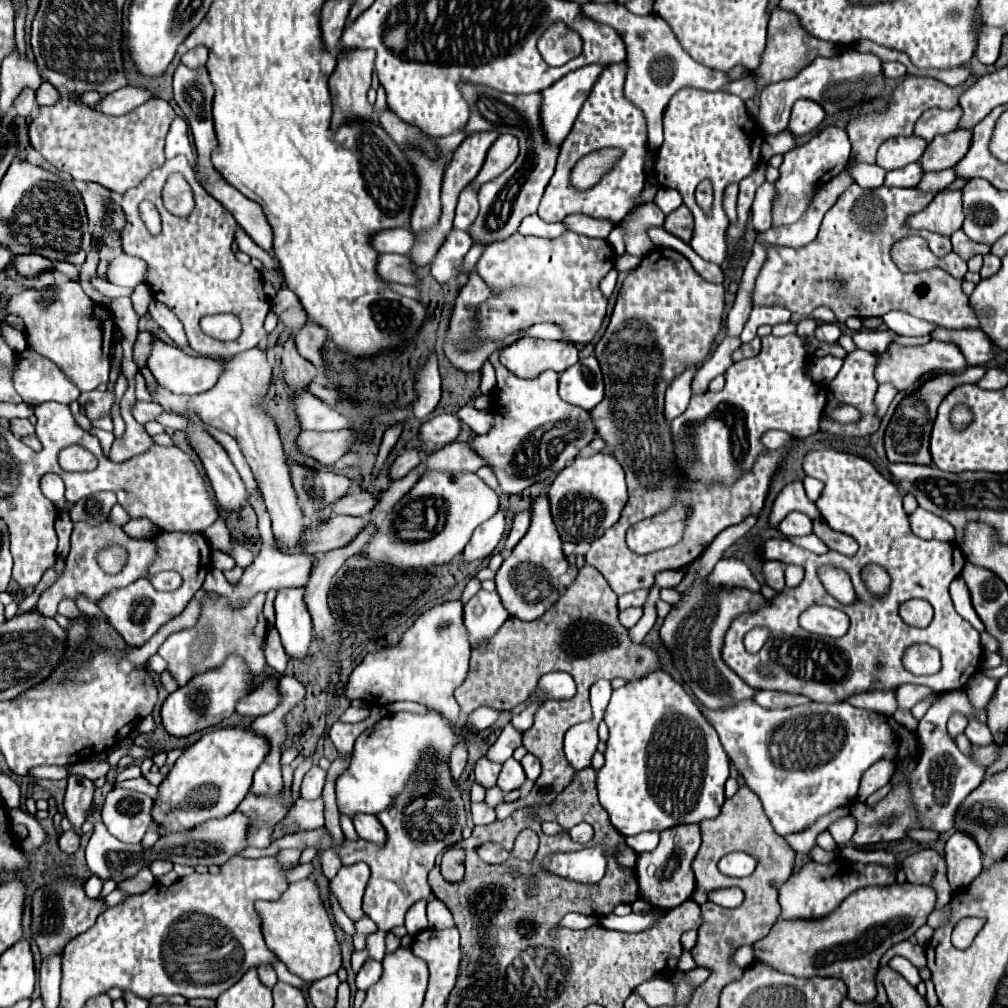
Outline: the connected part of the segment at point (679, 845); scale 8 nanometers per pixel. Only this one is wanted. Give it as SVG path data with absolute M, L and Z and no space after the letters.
M676 825L660 833L660 843L654 851L640 853L636 861L636 877L642 889L642 899L652 901L654 907L674 909L690 899L694 893L696 881L692 873L692 861L700 849L700 825Z

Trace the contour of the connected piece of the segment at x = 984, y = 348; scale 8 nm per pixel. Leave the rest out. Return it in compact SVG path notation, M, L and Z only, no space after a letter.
M938 327L932 331L932 339L940 341L954 341L962 349L968 365L984 365L994 359L996 345L990 341L990 337L980 329L944 329Z

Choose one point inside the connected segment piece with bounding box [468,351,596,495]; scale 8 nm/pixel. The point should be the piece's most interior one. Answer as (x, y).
(536, 435)

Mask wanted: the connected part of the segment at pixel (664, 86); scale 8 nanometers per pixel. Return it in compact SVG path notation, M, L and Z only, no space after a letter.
M586 3L582 5L586 17L606 23L620 31L620 37L626 43L626 99L632 101L638 109L642 109L648 125L648 147L650 151L658 151L662 145L662 113L676 93L682 87L694 87L704 91L724 91L730 83L728 73L714 71L710 67L698 65L678 43L672 27L660 15L634 15L626 11L620 3Z

